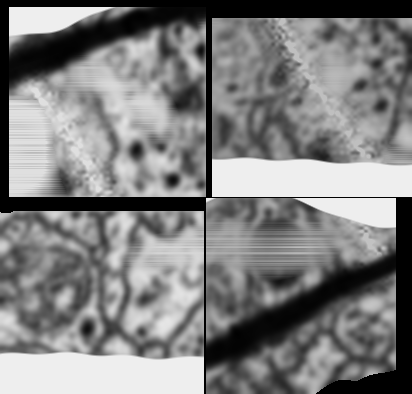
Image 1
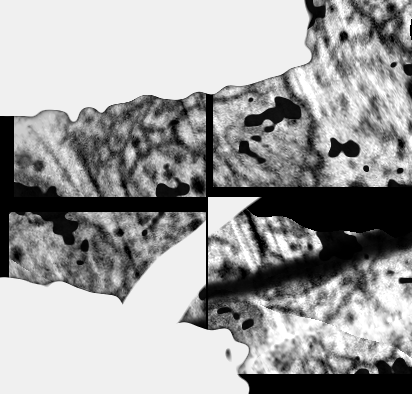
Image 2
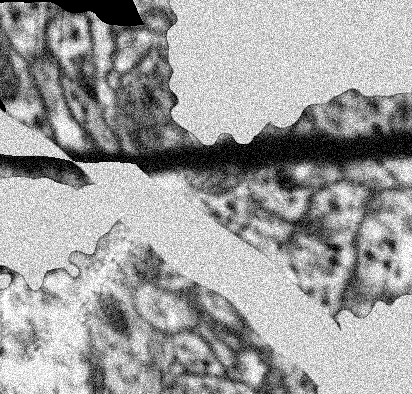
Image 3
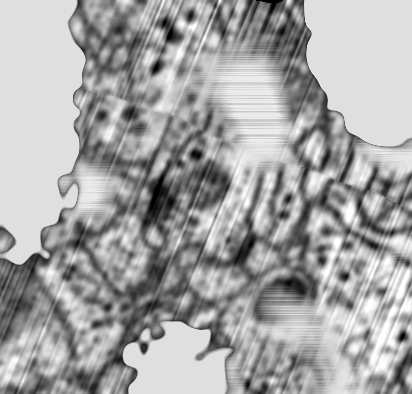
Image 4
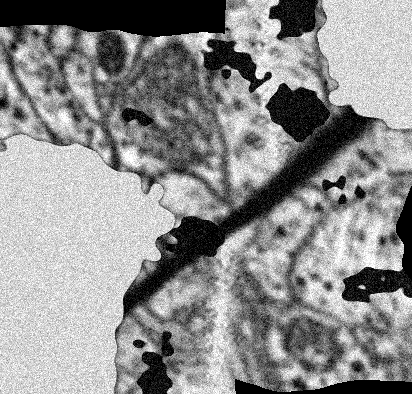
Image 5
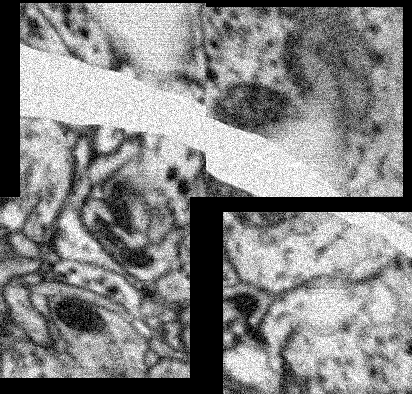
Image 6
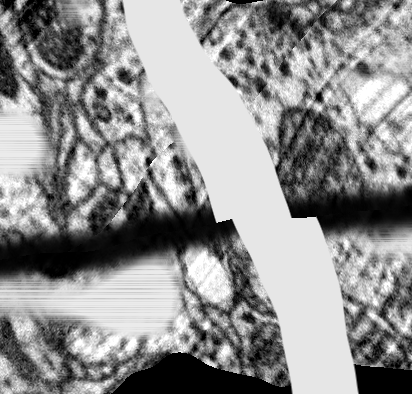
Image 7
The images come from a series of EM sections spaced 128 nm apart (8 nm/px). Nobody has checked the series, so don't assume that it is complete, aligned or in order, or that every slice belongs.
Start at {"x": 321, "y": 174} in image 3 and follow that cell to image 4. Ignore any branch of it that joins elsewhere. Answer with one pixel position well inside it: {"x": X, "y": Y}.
{"x": 120, "y": 252}

